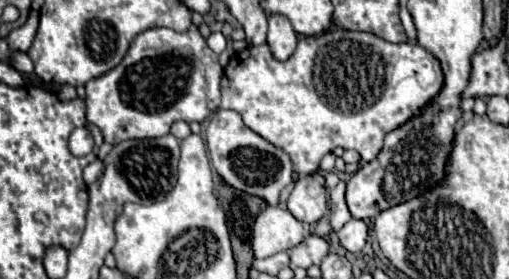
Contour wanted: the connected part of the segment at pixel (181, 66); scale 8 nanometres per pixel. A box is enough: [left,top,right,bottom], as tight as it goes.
[85,24,223,144]

